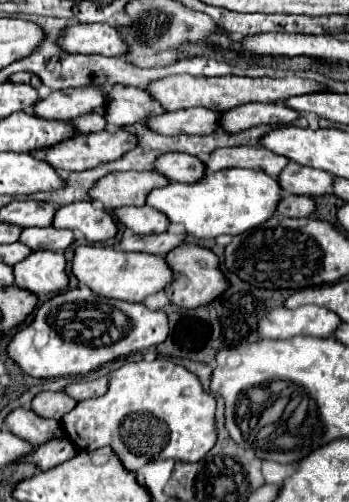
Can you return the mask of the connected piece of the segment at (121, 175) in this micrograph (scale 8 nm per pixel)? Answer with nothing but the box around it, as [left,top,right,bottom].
[91,172,171,210]

